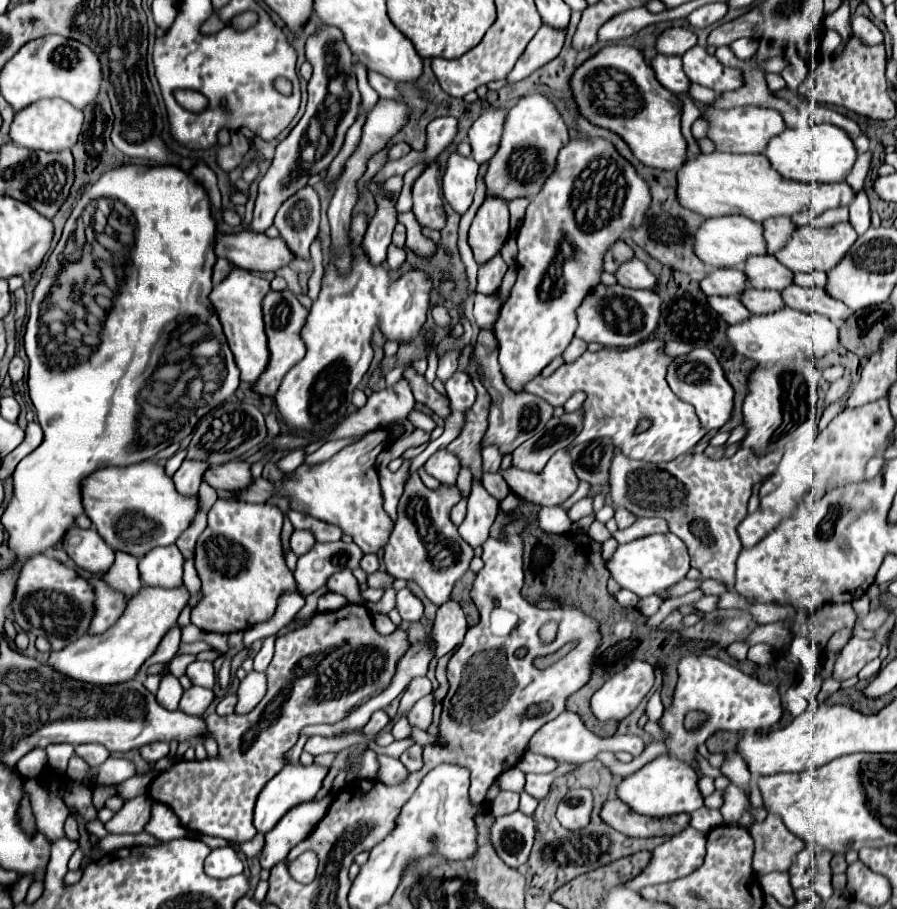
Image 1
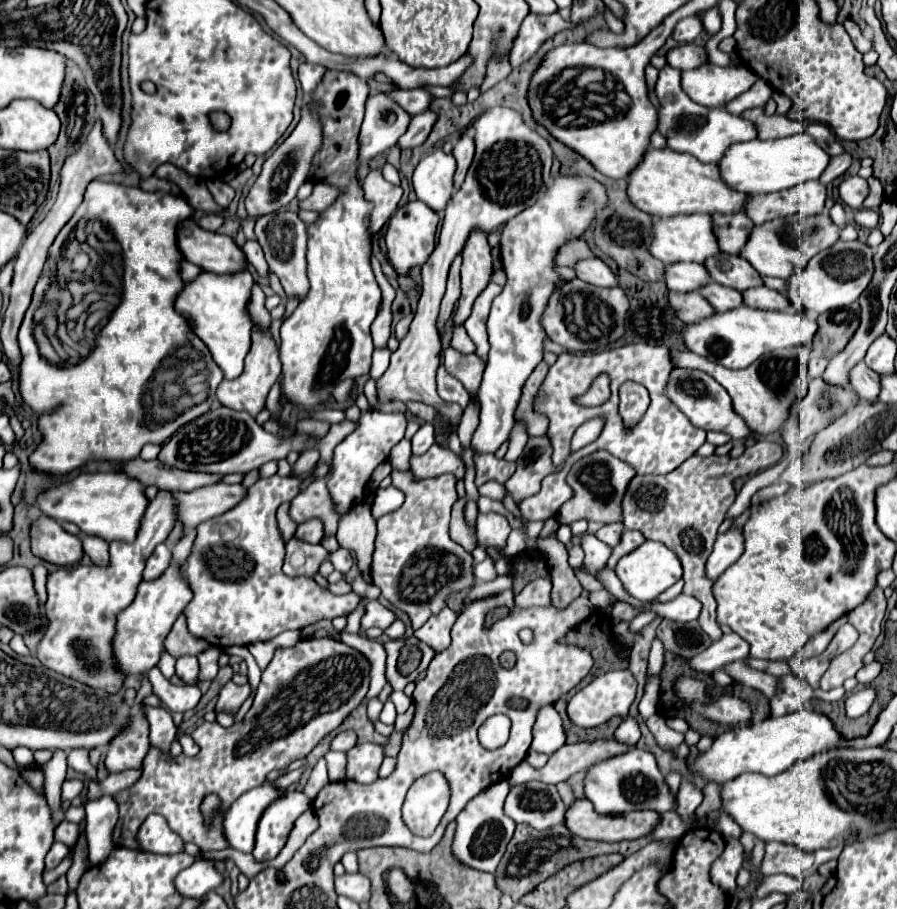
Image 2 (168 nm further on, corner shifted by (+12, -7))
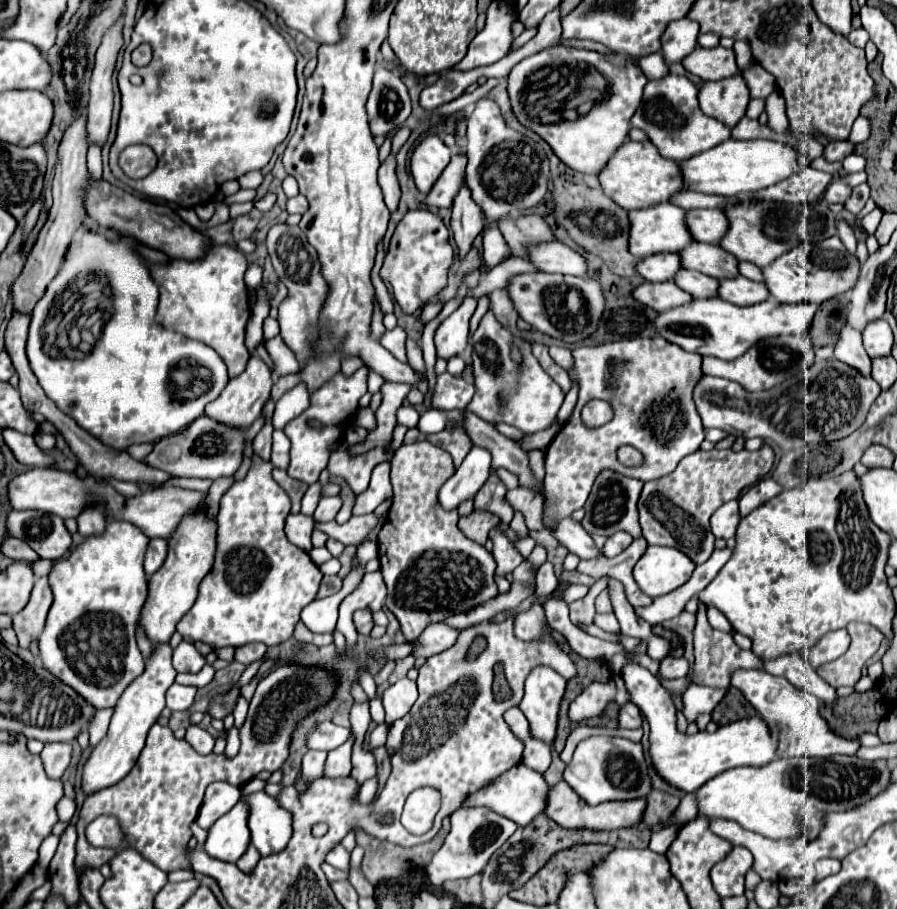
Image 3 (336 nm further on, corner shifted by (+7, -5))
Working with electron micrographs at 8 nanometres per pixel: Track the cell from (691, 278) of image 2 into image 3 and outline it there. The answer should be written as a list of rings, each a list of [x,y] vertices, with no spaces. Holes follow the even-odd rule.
[[[653,254],[653,258],[643,258],[641,266],[637,266],[637,272],[649,282],[671,282],[679,270],[683,266],[677,254]]]

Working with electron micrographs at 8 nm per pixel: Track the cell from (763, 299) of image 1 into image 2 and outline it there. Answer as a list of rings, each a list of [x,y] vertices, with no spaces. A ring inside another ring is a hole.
[[[708,282],[700,294],[710,302],[710,306],[716,310],[716,312],[726,312],[730,308],[736,308],[736,306],[742,306],[742,294],[734,288],[724,288],[722,284],[716,284],[716,282]]]

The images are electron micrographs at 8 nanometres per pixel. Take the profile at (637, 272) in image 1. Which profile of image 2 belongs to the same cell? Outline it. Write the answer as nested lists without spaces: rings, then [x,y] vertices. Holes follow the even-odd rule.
[[[588,258],[588,260],[580,260],[572,266],[572,270],[576,272],[576,278],[588,282],[588,284],[596,284],[596,286],[604,286],[604,288],[614,288],[618,286],[616,276],[612,274],[612,270],[598,258]]]

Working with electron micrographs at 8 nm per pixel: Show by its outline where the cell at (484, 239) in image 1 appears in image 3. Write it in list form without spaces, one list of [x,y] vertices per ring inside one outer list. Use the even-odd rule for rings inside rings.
[[[467,294],[461,302],[461,306],[441,322],[441,326],[435,332],[435,346],[439,358],[449,360],[451,356],[459,356],[467,348],[467,336],[469,336],[469,320],[477,308],[477,298]]]

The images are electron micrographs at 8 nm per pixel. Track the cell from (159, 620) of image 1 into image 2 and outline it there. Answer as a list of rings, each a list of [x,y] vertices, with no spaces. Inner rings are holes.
[[[170,564],[164,576],[156,580],[142,580],[138,586],[138,594],[134,602],[118,614],[116,622],[116,638],[114,638],[114,656],[118,662],[118,670],[126,676],[144,674],[156,666],[160,654],[164,652],[164,638],[168,636],[172,624],[180,616],[180,612],[192,600],[192,590],[186,582],[186,574],[180,566]]]

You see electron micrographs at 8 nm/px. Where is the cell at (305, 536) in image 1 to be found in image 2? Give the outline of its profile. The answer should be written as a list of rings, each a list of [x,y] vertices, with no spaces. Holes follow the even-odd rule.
[[[306,520],[296,528],[296,538],[310,544],[320,542],[322,536],[324,536],[324,524],[320,524],[320,520]]]

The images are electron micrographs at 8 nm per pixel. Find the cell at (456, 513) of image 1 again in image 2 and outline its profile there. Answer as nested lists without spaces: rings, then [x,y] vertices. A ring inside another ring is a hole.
[[[460,498],[452,506],[450,538],[454,542],[458,542],[464,550],[472,552],[478,546],[478,540],[476,540],[476,530],[472,530],[472,528],[468,528],[468,524],[464,524],[464,504],[466,504],[466,498]]]

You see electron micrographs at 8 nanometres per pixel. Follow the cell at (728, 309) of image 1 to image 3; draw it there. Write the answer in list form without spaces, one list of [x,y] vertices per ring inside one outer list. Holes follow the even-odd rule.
[[[643,282],[641,286],[637,286],[633,290],[633,296],[641,304],[647,304],[649,308],[653,308],[657,312],[665,312],[669,308],[683,306],[693,300],[691,294],[687,294],[685,290],[681,290],[679,286],[675,286],[671,282],[657,282],[657,284]]]

